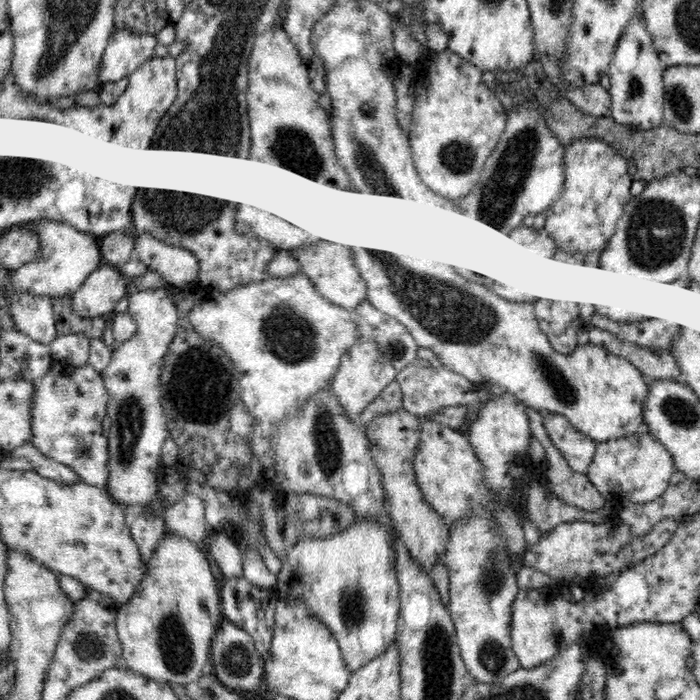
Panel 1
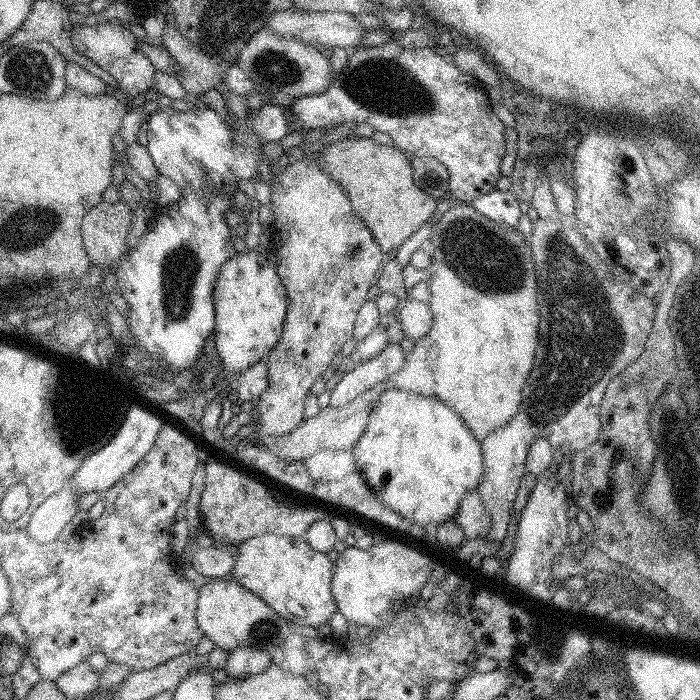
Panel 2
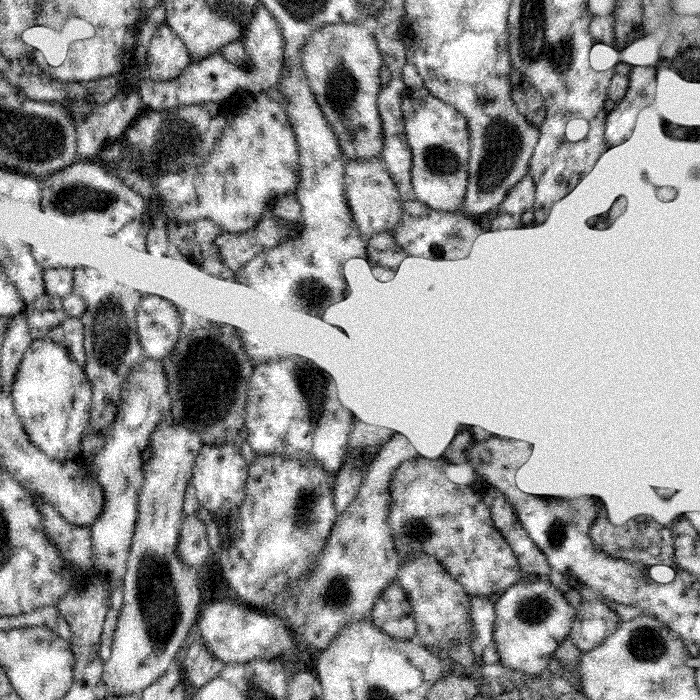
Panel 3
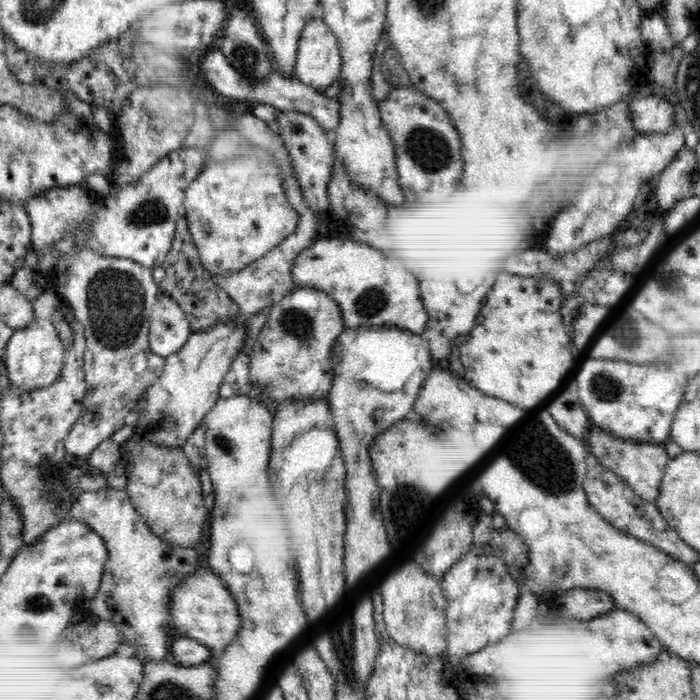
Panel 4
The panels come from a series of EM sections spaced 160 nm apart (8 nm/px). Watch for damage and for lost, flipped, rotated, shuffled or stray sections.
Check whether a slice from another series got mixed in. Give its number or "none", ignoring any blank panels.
2

